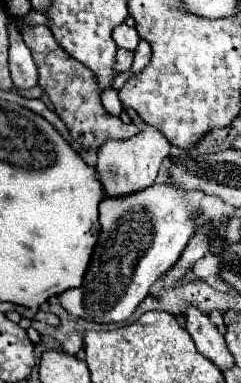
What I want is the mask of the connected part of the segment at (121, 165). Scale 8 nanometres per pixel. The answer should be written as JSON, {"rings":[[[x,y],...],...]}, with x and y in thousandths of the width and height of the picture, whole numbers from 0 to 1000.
{"rings":[[[560,313],[560,319],[585,334],[585,345],[568,355],[552,355],[544,366],[452,366],[402,397],[402,407],[411,407],[402,449],[427,475],[436,501],[461,517],[535,512],[535,507],[560,507],[568,496],[602,496],[602,491],[635,486],[651,470],[651,449],[668,439],[668,423],[710,397],[710,376],[651,334],[627,334],[585,313]]]}

